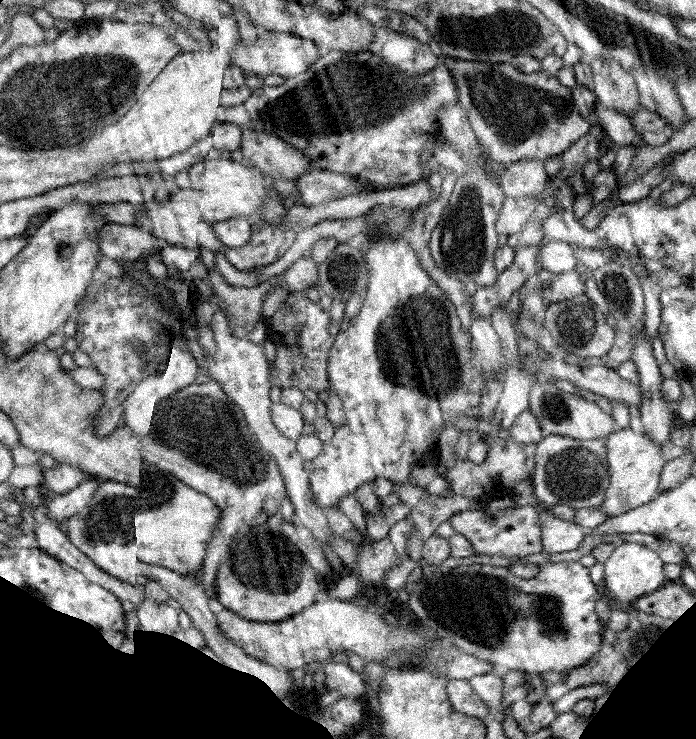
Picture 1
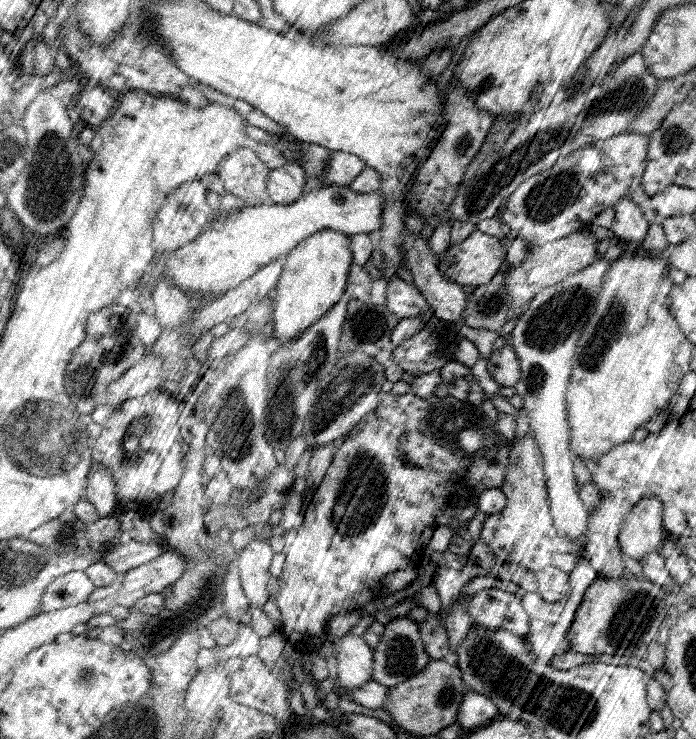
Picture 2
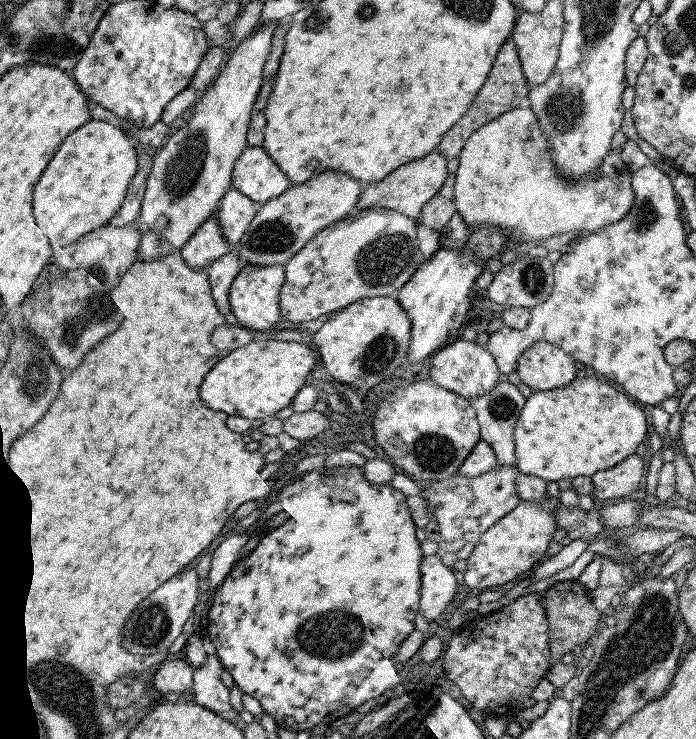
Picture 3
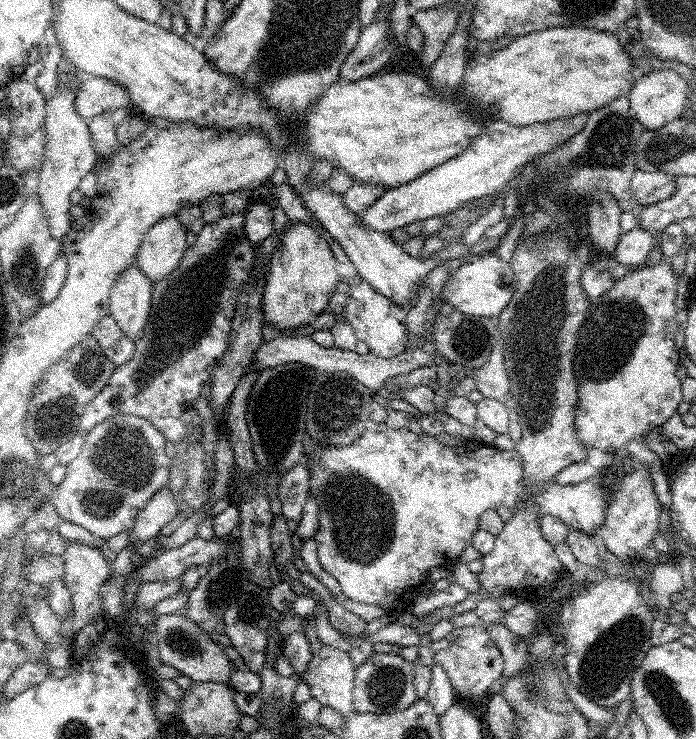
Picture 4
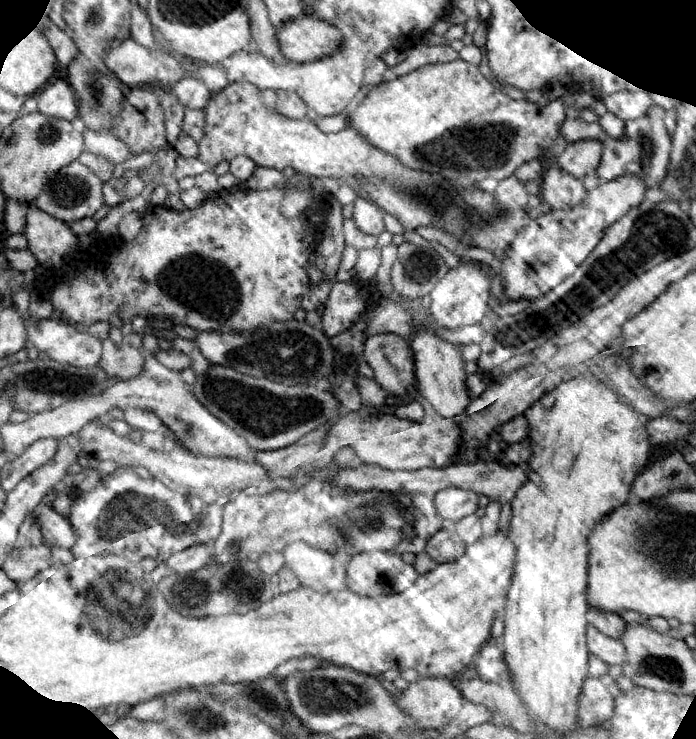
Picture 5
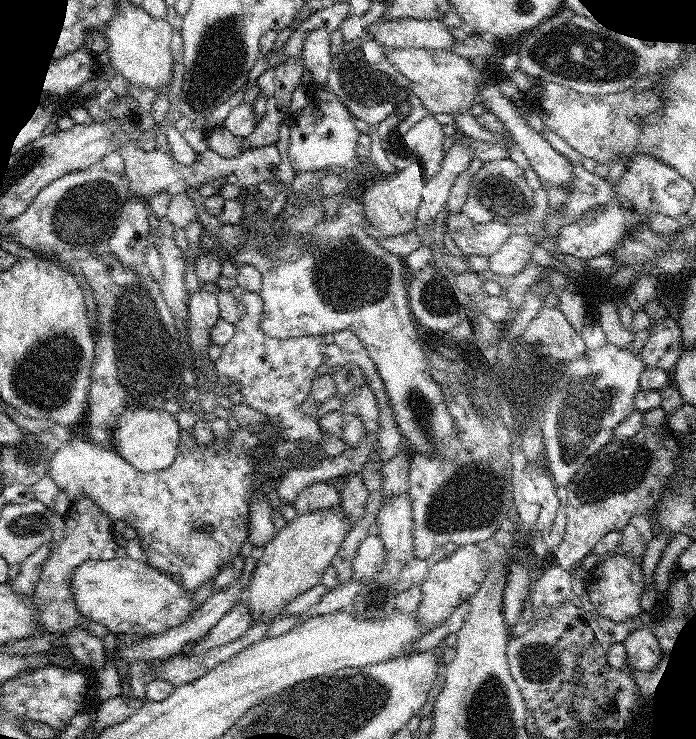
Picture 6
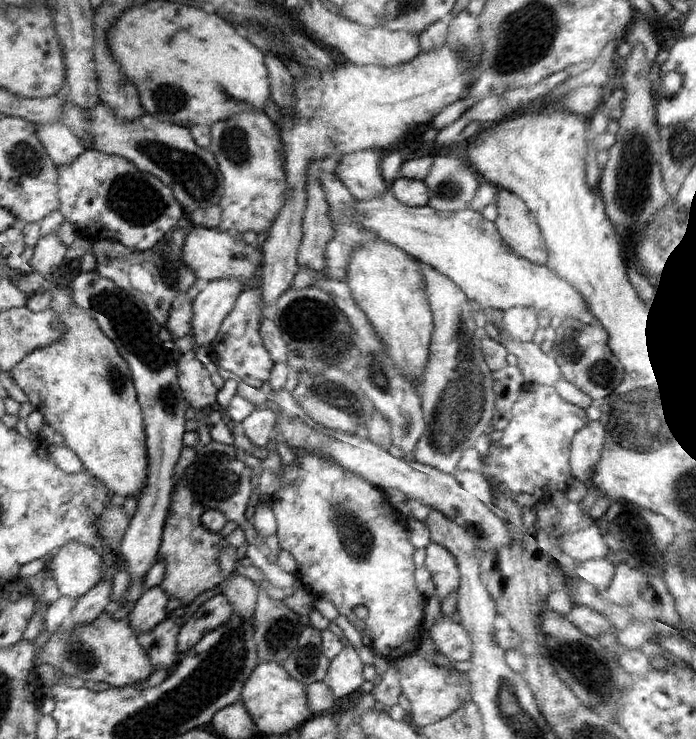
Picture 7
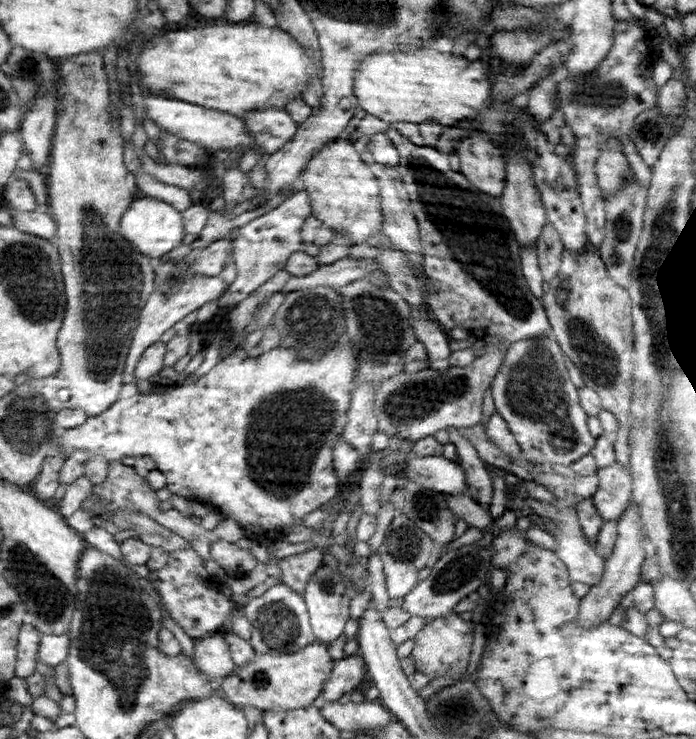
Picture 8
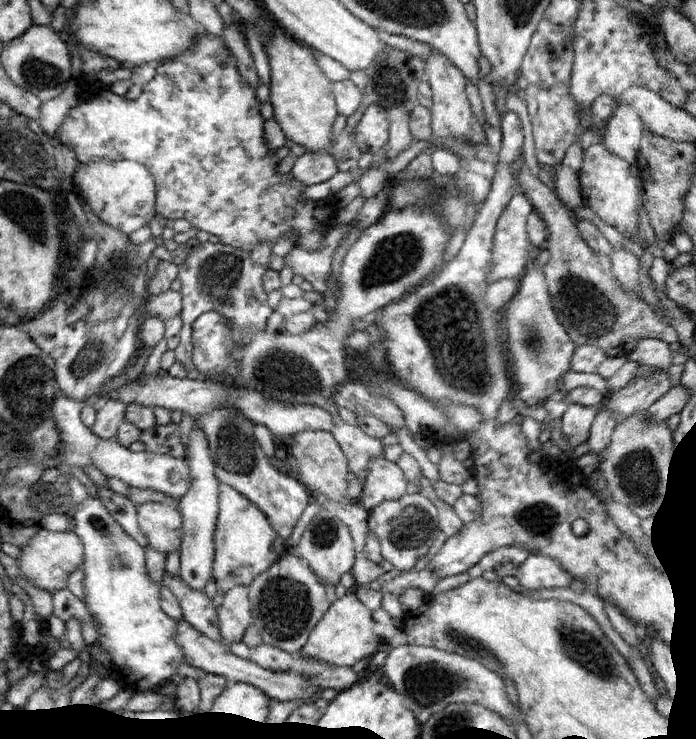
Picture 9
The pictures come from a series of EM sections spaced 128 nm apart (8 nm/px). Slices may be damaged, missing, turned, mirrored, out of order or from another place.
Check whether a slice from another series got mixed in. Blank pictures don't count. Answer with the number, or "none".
3

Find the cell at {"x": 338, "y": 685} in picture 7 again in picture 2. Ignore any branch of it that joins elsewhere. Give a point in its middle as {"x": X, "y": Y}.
{"x": 352, "y": 655}

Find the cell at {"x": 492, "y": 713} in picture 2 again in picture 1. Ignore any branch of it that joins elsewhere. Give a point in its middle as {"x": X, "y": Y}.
{"x": 563, "y": 536}

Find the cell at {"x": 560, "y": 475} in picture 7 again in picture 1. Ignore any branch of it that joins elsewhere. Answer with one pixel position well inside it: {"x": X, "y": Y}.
{"x": 512, "y": 113}

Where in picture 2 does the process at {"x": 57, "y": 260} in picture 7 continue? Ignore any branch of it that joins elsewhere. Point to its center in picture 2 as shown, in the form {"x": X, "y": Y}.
{"x": 629, "y": 225}

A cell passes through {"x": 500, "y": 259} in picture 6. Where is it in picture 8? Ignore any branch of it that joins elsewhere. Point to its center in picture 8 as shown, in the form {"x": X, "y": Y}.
{"x": 465, "y": 507}

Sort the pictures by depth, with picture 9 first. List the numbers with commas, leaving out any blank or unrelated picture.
9, 6, 1, 8, 4, 5, 2, 7

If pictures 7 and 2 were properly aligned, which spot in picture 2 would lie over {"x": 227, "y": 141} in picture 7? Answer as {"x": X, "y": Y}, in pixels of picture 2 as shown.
{"x": 467, "y": 146}

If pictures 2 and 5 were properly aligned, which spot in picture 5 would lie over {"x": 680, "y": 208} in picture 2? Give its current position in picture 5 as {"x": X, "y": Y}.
{"x": 584, "y": 133}

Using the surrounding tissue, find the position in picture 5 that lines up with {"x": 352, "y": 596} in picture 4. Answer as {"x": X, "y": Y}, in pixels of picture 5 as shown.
{"x": 137, "y": 264}

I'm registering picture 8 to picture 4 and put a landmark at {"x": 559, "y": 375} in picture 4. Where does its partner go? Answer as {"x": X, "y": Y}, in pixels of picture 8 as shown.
{"x": 85, "y": 325}

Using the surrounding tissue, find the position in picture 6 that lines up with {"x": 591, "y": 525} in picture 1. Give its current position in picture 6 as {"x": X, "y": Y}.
{"x": 334, "y": 24}

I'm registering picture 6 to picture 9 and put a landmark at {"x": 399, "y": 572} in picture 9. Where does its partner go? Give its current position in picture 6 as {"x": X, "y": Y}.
{"x": 507, "y": 155}

